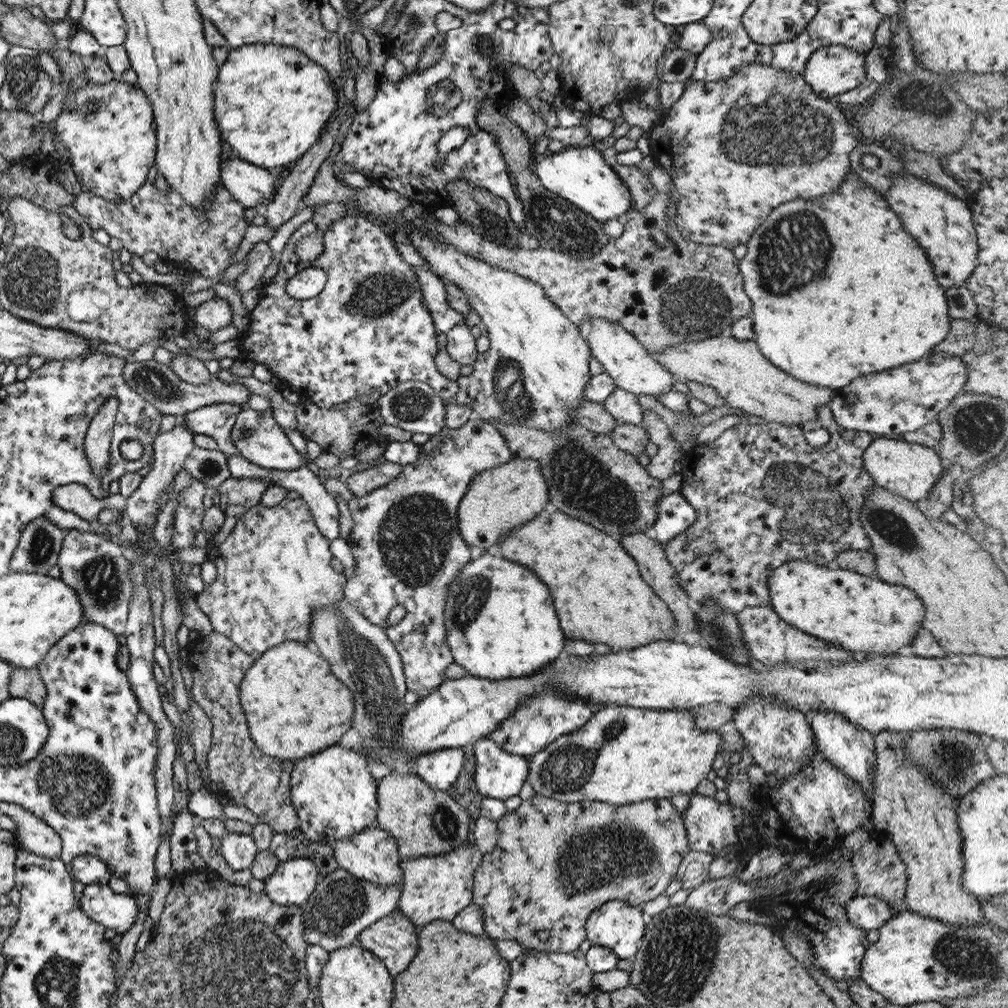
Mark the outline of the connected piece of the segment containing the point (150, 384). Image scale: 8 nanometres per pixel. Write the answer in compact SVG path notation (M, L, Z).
M153 359L141 362L126 362L121 373L123 373L123 379L125 379L127 386L133 389L147 403L153 405L162 415L182 416L196 408L223 402L237 404L237 406L241 406L241 409L248 408L247 400L249 400L250 390L241 383L221 381L215 377L215 374L209 377L207 383L194 385L183 381L181 377L177 377L173 373L170 367Z

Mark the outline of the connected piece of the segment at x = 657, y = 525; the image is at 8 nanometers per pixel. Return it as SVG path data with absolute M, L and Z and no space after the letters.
M679 491L663 494L657 498L657 516L650 527L656 542L665 545L671 538L685 532L695 522L695 509Z

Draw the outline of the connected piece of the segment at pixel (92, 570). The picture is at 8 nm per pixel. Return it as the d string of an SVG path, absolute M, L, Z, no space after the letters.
M65 529L56 560L60 579L77 593L79 603L83 605L83 622L103 625L115 636L124 632L131 599L131 580L127 574L129 562L121 551L122 546L93 531Z

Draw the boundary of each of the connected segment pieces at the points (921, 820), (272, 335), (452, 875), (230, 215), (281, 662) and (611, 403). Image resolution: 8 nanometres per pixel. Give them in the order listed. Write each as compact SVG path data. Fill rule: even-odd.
M881 731L873 735L875 746L875 762L873 762L873 790L871 790L870 821L874 830L881 830L889 836L906 870L906 888L904 892L905 908L927 916L931 920L939 920L951 926L975 926L984 922L980 901L961 887L961 835L956 821L956 808L951 796L939 788L925 770L907 764L905 760L904 740L907 732Z
M347 214L325 228L321 236L321 255L313 262L301 262L296 256L295 244L315 229L313 222L303 222L279 253L278 272L269 284L259 290L259 302L246 316L249 329L237 339L241 358L269 368L279 382L284 382L293 392L307 392L311 403L322 409L356 397L365 400L372 397L376 389L383 395L395 385L409 380L428 384L439 399L446 403L452 401L458 385L441 376L435 368L437 333L431 313L421 301L421 289L414 269L403 262L392 240L372 224L371 218ZM309 267L321 269L326 275L325 285L317 296L295 300L285 293L285 284L297 272Z
M470 842L443 854L402 858L398 909L418 927L435 920L450 922L459 910L471 903L474 868L481 858L481 852Z
M151 182L141 184L128 202L112 204L82 191L74 197L71 206L83 216L92 231L103 229L110 238L119 240L131 255L141 257L146 252L155 252L165 262L183 266L202 277L215 279L229 266L229 259L237 250L249 225L243 219L243 208L233 201L223 184L219 184L215 190L201 213L189 209L171 190L165 196L159 194Z
M283 641L254 659L239 682L239 703L256 748L267 757L283 760L303 759L335 745L351 728L352 695L329 672L329 666L311 645Z
M615 388L607 400L603 400L605 411L611 414L617 423L627 423L641 426L641 407L637 403L637 397L621 388Z

